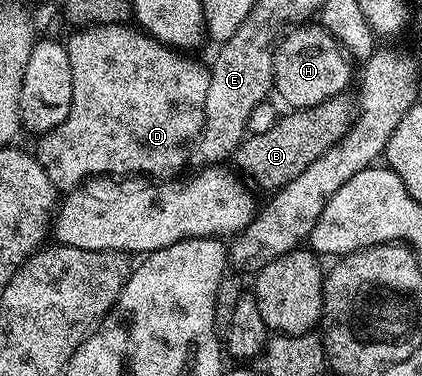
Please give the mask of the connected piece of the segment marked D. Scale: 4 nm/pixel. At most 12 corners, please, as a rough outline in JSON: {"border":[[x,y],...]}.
{"border":[[121,22],[65,40],[72,109],[32,151],[69,193],[174,177],[209,70]]}

